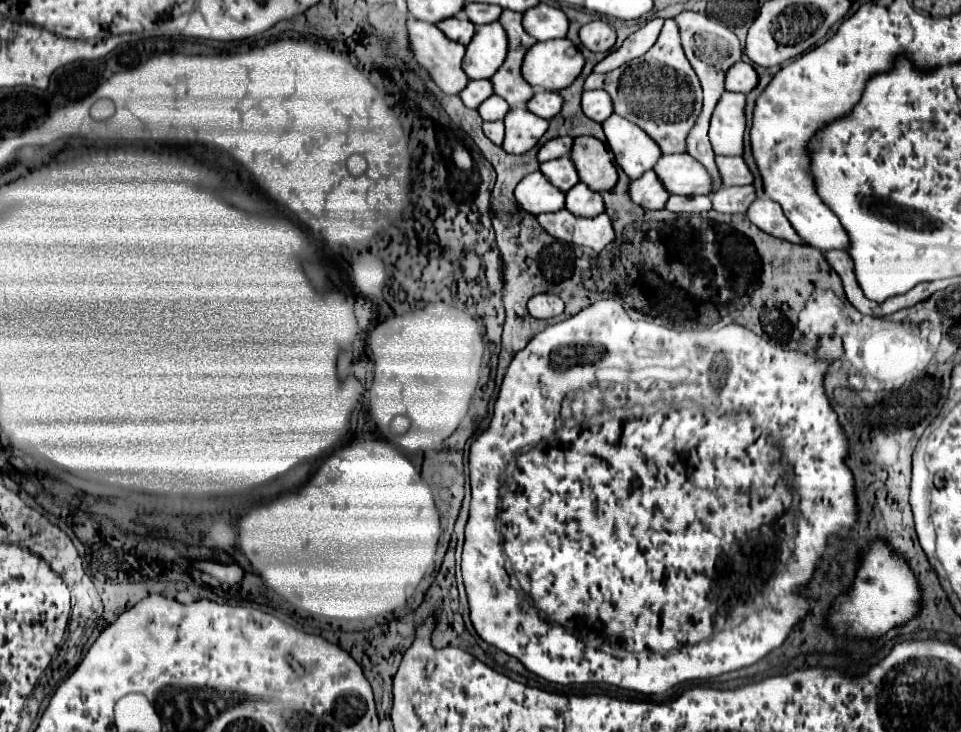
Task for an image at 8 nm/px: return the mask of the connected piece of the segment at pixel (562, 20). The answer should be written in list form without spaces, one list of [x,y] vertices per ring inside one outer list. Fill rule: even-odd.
[[[544,3],[540,7],[534,7],[532,11],[524,13],[524,29],[538,41],[566,37],[568,25],[570,25],[570,21],[562,9],[556,9],[556,7],[544,5]]]

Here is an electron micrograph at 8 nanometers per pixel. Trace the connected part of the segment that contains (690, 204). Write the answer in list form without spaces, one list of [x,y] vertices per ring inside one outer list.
[[[672,195],[672,199],[668,199],[666,209],[674,211],[674,213],[708,213],[712,209],[712,201],[710,197],[680,197],[680,195]]]

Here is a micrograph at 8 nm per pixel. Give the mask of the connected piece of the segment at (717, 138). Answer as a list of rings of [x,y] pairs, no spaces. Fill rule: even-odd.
[[[724,93],[710,121],[710,143],[716,155],[742,155],[746,129],[746,95]]]

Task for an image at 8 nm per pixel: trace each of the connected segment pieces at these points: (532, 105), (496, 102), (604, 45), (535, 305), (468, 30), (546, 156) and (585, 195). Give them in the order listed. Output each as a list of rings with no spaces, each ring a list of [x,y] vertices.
[[[538,91],[532,101],[528,101],[528,109],[544,119],[552,119],[560,113],[562,109],[562,95],[560,93],[552,93],[552,91]]]
[[[492,95],[492,99],[486,99],[486,103],[480,105],[480,117],[484,121],[502,121],[508,113],[508,103],[504,99],[500,99],[498,95]]]
[[[592,21],[580,29],[580,39],[590,51],[606,53],[616,43],[616,31],[606,21]]]
[[[540,293],[528,301],[528,311],[534,319],[558,317],[564,311],[564,301],[554,293]]]
[[[452,17],[444,23],[438,23],[438,27],[444,31],[444,35],[448,35],[450,39],[456,39],[458,43],[464,43],[464,45],[468,45],[476,33],[476,25],[466,17]]]
[[[556,137],[556,139],[550,139],[538,151],[538,161],[544,163],[544,161],[550,161],[550,159],[558,159],[558,157],[568,155],[570,149],[572,149],[572,143],[574,143],[572,137]]]
[[[578,183],[576,187],[572,187],[572,191],[566,193],[566,209],[574,215],[594,217],[598,213],[604,213],[606,205],[598,191],[592,191],[588,185]]]

